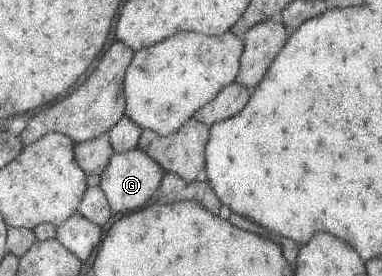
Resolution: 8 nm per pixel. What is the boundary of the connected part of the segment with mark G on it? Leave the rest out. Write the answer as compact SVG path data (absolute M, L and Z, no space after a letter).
M137 147L124 153L113 152L106 169L99 175L99 188L105 193L113 213L134 212L136 209L144 207L148 203L148 199L155 199L157 186L161 182L164 172L160 165Z

